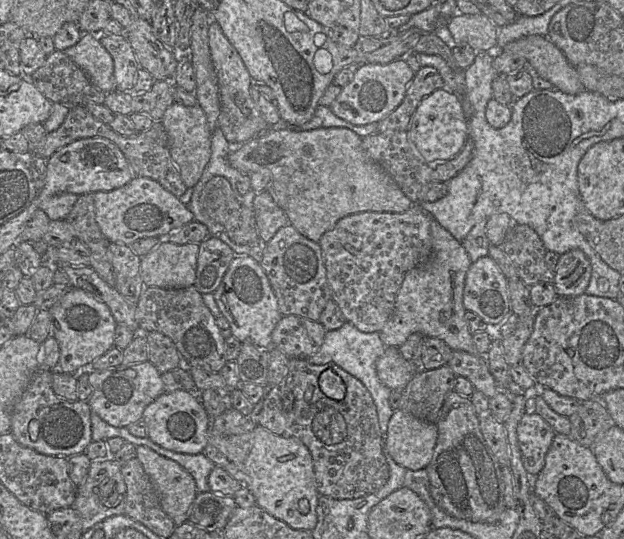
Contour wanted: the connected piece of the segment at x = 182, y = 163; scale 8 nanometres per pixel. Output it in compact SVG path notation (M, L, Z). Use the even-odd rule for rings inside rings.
M174 102L166 109L161 122L167 134L171 158L186 187L192 189L201 178L211 157L211 132L205 113L199 104L185 106Z

